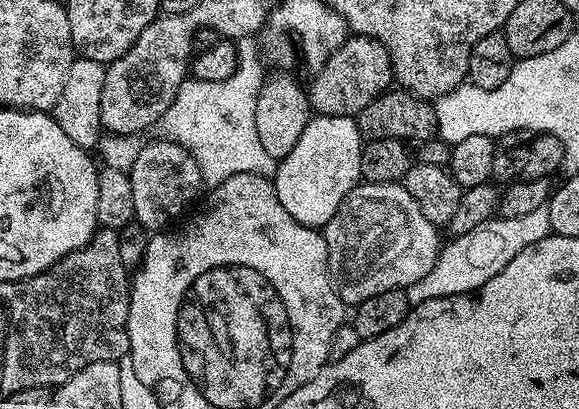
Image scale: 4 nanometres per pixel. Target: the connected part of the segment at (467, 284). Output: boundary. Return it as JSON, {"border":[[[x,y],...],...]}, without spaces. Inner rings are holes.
{"border":[[[543,207],[518,218],[493,218],[482,222],[482,226],[474,226],[470,234],[452,236],[449,244],[447,241],[441,247],[430,272],[407,288],[409,305],[415,306],[430,298],[457,296],[478,290],[478,286],[490,282],[490,278],[494,278],[502,266],[508,265],[518,250],[526,250],[526,246],[546,238],[551,232],[548,209]]]}

